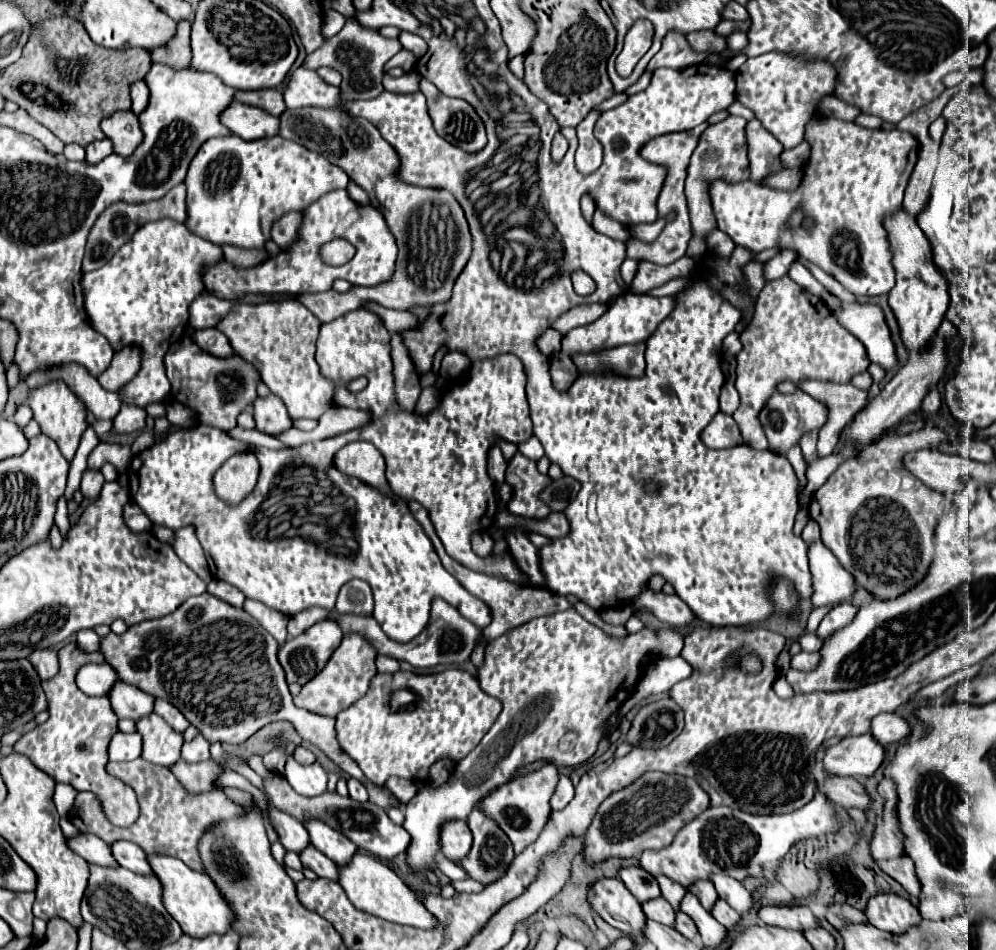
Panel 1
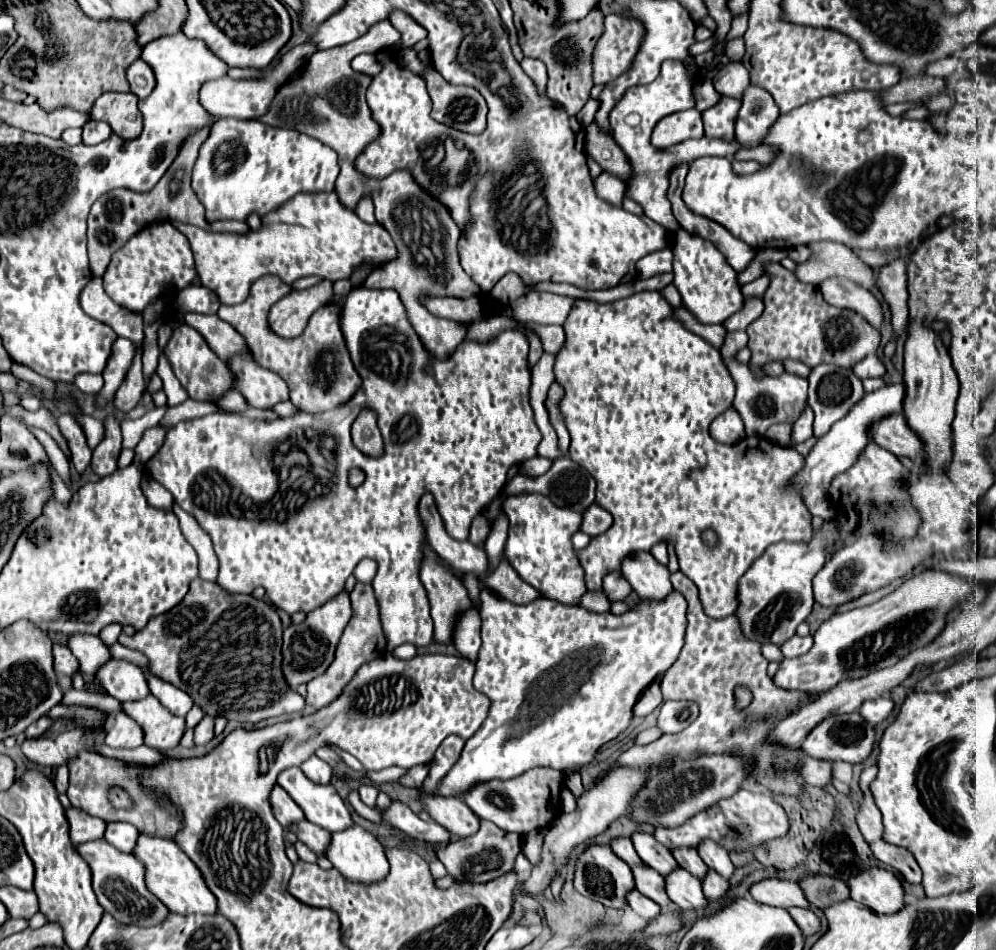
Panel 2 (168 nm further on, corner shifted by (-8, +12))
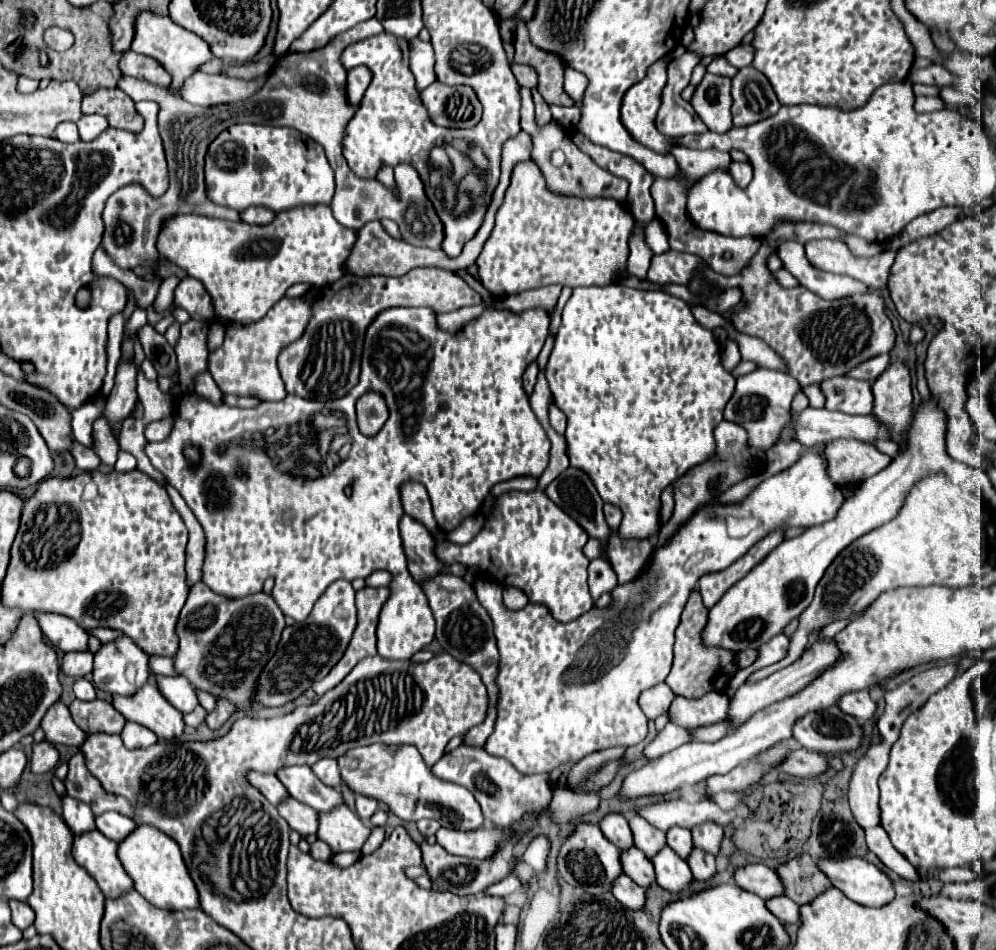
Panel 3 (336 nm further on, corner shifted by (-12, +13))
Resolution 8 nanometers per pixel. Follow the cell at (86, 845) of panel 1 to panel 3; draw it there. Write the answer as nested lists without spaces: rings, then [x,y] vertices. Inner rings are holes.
[[[63,797],[63,821],[75,835],[95,829],[95,815],[87,803],[71,797]]]

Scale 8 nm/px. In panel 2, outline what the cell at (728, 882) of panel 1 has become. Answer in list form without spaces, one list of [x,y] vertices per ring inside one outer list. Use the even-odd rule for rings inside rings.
[[[711,840],[703,842],[703,844],[699,846],[699,856],[703,858],[703,862],[705,862],[711,870],[719,872],[723,878],[729,880],[729,878],[735,874],[735,866],[733,866],[727,850],[725,850],[723,846],[719,846],[719,844],[715,844],[715,842],[711,842]]]

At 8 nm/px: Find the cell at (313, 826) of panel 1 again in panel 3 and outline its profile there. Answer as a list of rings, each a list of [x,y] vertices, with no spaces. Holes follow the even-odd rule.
[[[293,765],[293,767],[285,767],[279,769],[277,773],[279,781],[285,785],[285,789],[289,791],[291,797],[295,797],[297,801],[307,803],[309,807],[313,807],[315,811],[331,811],[335,805],[343,803],[343,797],[339,791],[335,791],[333,787],[323,785],[311,771],[311,767],[307,765]]]

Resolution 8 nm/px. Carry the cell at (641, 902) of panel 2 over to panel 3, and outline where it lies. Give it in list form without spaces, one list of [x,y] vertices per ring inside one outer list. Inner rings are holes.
[[[619,875],[615,879],[615,885],[611,885],[611,893],[621,905],[625,905],[629,909],[643,909],[643,905],[645,905],[643,887],[633,883],[627,875]]]

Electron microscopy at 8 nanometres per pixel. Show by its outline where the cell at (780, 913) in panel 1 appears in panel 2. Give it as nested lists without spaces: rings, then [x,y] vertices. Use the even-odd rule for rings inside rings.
[[[767,878],[751,886],[751,896],[755,902],[767,904],[767,906],[777,906],[777,908],[809,908],[809,902],[797,882],[789,880],[777,880],[777,878]]]

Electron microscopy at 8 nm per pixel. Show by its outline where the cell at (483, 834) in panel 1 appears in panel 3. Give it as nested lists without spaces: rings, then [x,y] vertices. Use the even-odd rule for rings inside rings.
[[[419,843],[419,849],[423,853],[423,867],[433,883],[435,889],[439,891],[449,891],[455,895],[475,895],[475,893],[483,893],[489,885],[501,881],[503,877],[509,875],[511,867],[515,865],[515,861],[505,861],[501,851],[495,853],[495,857],[491,861],[477,861],[477,859],[467,859],[467,857],[455,857],[451,853],[447,853],[441,845],[429,845],[429,843]]]

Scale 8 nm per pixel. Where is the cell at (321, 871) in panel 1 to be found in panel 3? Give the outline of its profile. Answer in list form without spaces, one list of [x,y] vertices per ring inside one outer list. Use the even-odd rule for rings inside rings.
[[[287,797],[287,801],[281,801],[277,805],[279,815],[289,823],[289,827],[293,831],[297,831],[299,835],[307,837],[307,835],[315,835],[317,833],[317,813],[315,809],[303,805],[301,801],[295,801],[293,797]]]

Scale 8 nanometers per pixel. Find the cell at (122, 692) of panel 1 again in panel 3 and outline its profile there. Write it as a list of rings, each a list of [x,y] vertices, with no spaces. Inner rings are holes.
[[[119,637],[95,653],[93,683],[107,693],[131,695],[147,681],[147,663],[149,657],[129,637]]]

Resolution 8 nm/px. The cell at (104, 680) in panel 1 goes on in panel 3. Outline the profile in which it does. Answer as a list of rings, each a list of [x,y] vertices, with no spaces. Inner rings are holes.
[[[33,613],[37,619],[43,637],[53,645],[59,647],[61,651],[83,651],[87,649],[87,631],[81,629],[75,621],[55,615],[55,613]]]

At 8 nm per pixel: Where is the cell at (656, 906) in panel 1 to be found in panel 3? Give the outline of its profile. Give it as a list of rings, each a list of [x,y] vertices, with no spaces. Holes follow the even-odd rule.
[[[637,847],[631,849],[623,849],[619,855],[619,861],[623,865],[623,873],[629,875],[637,885],[641,887],[649,887],[651,883],[655,883],[655,871],[651,861],[645,857],[645,853]]]

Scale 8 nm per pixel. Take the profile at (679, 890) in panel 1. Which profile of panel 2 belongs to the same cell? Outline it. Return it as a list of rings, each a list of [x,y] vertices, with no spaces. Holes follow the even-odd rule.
[[[633,834],[633,844],[641,860],[653,870],[657,870],[661,876],[667,876],[671,874],[671,870],[679,868],[673,854],[663,844],[659,844],[651,834]]]

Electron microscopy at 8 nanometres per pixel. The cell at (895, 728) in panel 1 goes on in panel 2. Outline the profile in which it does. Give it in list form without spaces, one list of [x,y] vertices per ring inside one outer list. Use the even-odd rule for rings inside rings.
[[[875,698],[875,700],[867,700],[863,702],[863,706],[859,708],[859,714],[871,722],[873,726],[881,724],[883,720],[887,720],[893,712],[893,700],[891,698]]]

